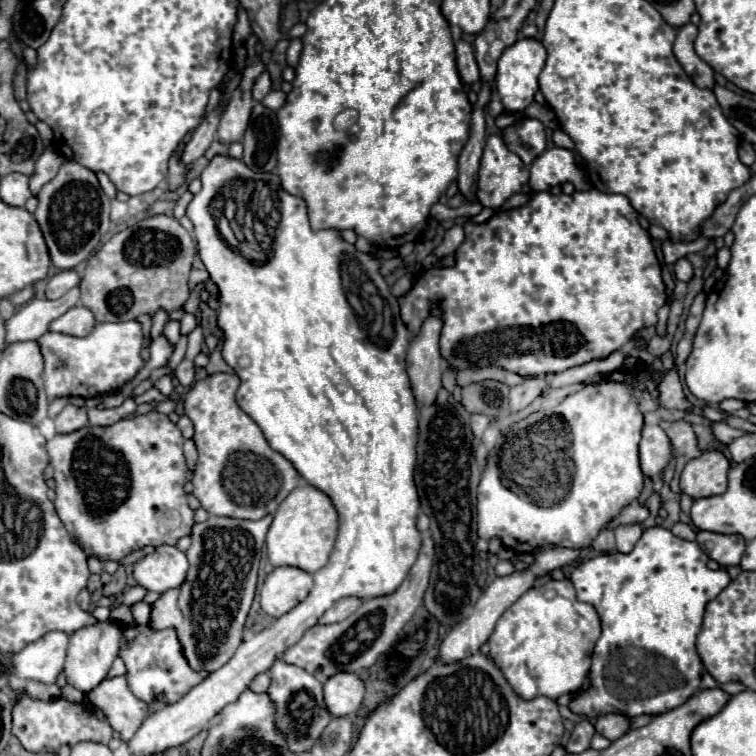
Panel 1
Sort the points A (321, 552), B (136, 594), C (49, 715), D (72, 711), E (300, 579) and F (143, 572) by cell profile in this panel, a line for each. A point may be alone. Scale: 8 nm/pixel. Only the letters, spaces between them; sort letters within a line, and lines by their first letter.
A
B
C D
E
F

